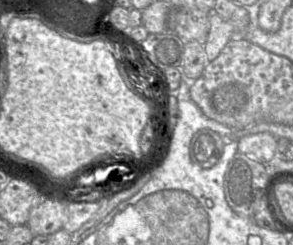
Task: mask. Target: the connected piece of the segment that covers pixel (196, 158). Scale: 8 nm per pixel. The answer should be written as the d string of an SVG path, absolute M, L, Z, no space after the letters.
M200 129L190 142L190 158L203 169L212 168L220 160L225 139L211 129Z

